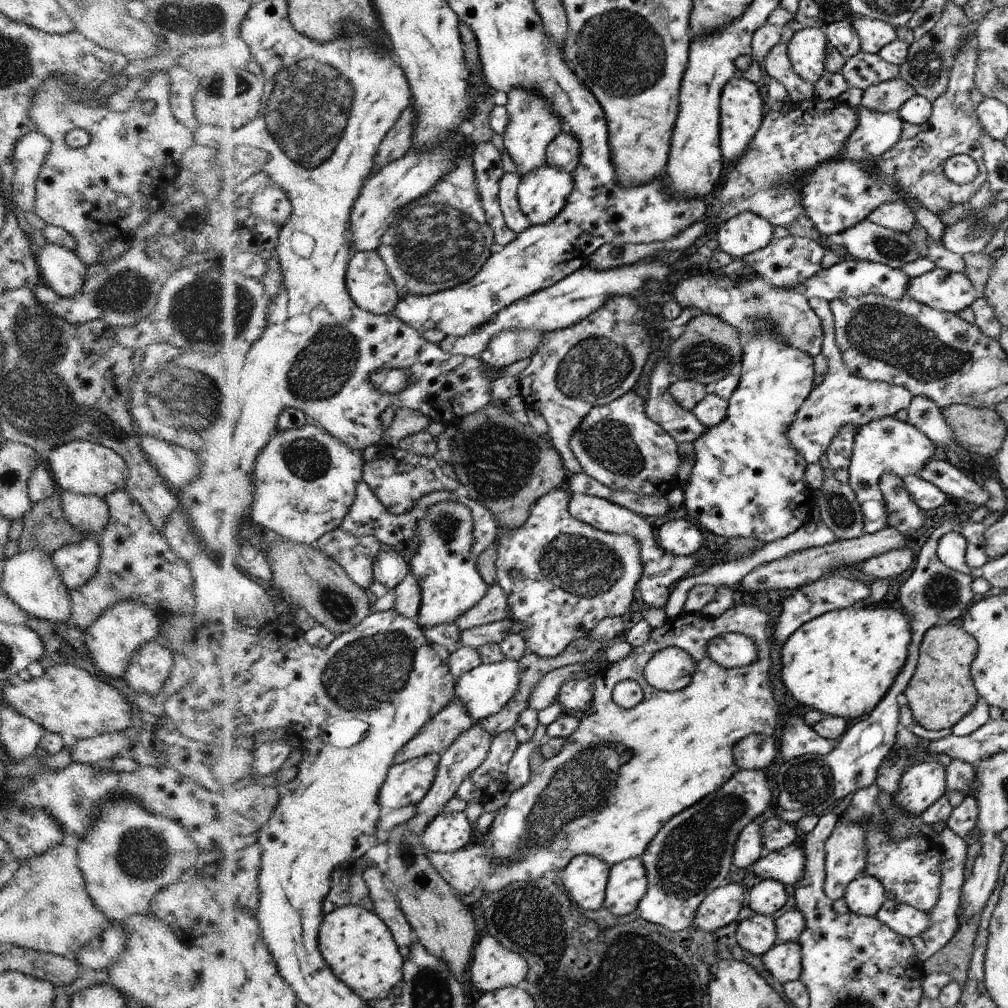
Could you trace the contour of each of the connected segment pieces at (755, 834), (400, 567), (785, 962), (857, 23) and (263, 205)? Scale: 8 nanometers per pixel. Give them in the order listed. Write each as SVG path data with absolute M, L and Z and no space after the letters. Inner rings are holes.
M756 821L748 823L740 831L739 839L735 842L735 859L732 864L737 868L748 868L752 866L762 854L762 843L760 840L760 824Z
M384 547L377 559L376 579L390 589L396 589L412 572L410 561L396 549Z
M798 941L778 943L761 956L766 973L785 985L798 981L803 970L802 949Z
M862 17L851 21L859 34L860 46L864 52L879 53L887 44L896 40L896 30L883 20Z
M274 184L256 196L250 208L255 212L254 216L284 226L292 217L294 203L290 195L280 185Z

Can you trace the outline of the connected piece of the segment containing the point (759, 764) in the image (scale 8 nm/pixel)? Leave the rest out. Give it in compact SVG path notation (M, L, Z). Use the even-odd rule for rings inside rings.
M763 734L745 736L734 746L734 761L739 769L760 770L779 756L778 739Z

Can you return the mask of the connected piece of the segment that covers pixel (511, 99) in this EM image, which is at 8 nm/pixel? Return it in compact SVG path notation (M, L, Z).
M515 88L507 94L505 105L509 121L502 134L510 158L520 176L538 171L547 164L547 148L562 132L561 120L551 112L549 104L531 89Z

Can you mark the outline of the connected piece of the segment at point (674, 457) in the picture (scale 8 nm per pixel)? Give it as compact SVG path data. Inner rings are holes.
M632 389L584 418L570 442L583 472L614 491L666 494L672 488L681 456L676 439L646 413L646 401Z

